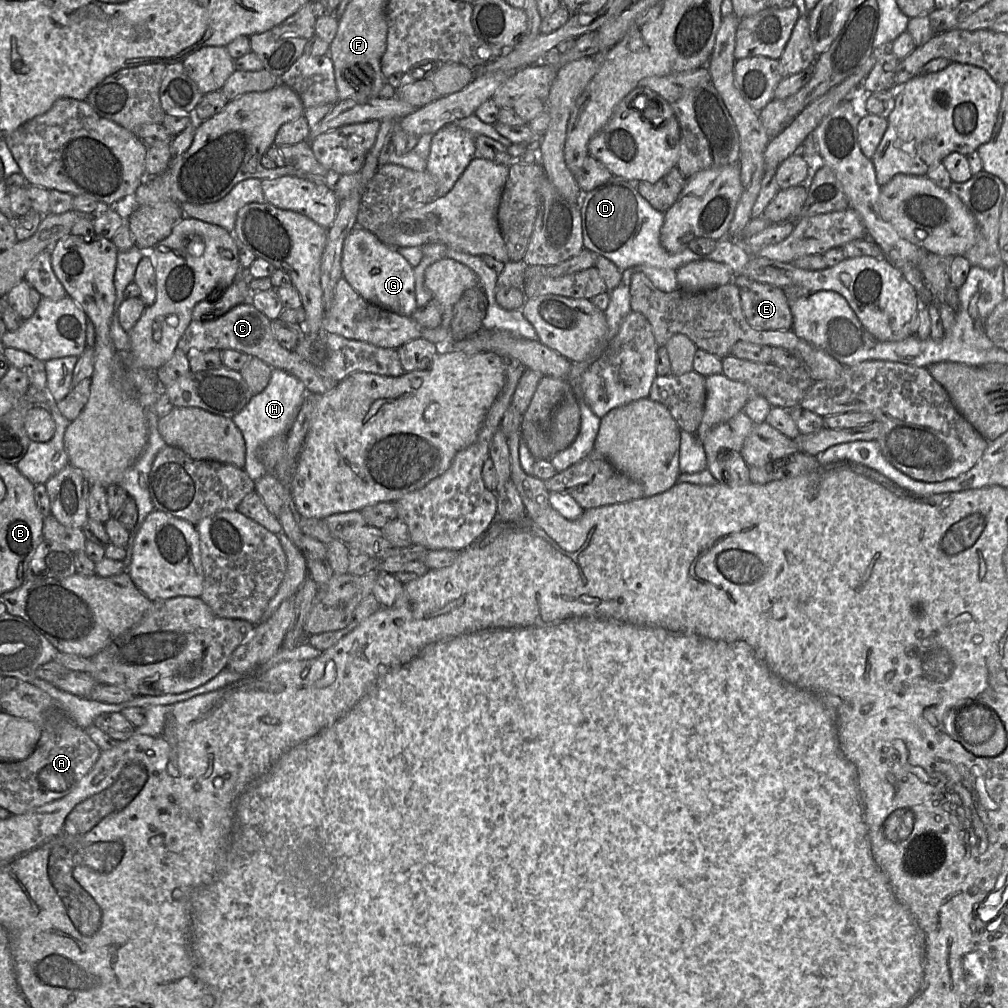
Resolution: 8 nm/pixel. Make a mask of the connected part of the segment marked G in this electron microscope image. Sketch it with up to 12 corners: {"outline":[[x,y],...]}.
{"outline":[[360,227],[345,238],[342,277],[399,316],[418,308],[414,267]]}

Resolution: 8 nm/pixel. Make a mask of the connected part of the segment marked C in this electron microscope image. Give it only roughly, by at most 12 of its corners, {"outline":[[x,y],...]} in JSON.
{"outline":[[250,302],[193,319],[177,349],[238,350],[292,374],[319,395],[338,384],[283,348]]}

